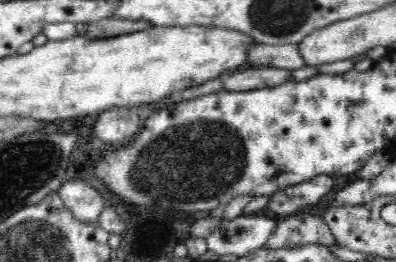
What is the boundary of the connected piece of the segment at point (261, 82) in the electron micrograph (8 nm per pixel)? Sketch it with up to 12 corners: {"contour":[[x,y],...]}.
{"contour":[[253,67],[225,74],[227,91],[269,88],[291,81],[283,68]]}

